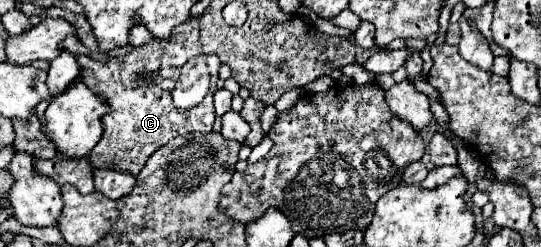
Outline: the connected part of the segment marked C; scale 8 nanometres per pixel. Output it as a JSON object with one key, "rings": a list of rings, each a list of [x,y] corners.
{"rings":[[[189,18],[187,22],[179,24],[179,28],[175,28],[167,40],[155,38],[151,44],[135,48],[127,56],[111,58],[107,64],[99,64],[87,56],[77,56],[83,68],[85,84],[111,106],[111,114],[103,116],[103,136],[89,154],[89,160],[95,168],[139,174],[147,158],[171,138],[187,136],[193,132],[211,132],[215,120],[213,94],[217,90],[217,72],[221,66],[217,56],[209,56],[211,88],[201,104],[191,110],[179,110],[171,100],[171,92],[181,74],[181,66],[199,54],[203,54],[199,44],[199,18]]]}

